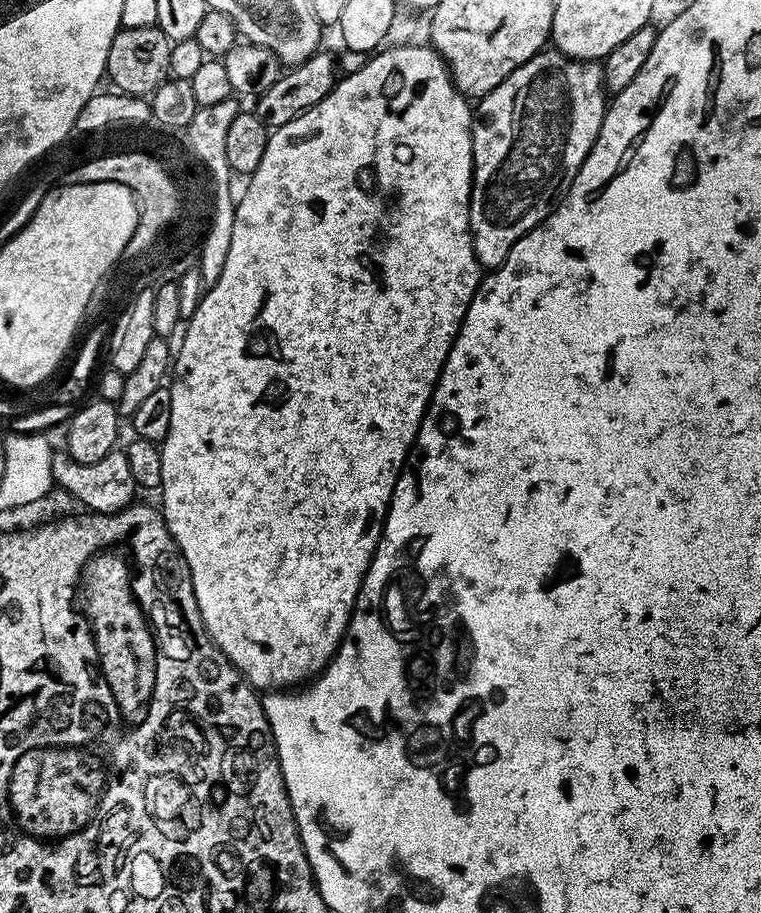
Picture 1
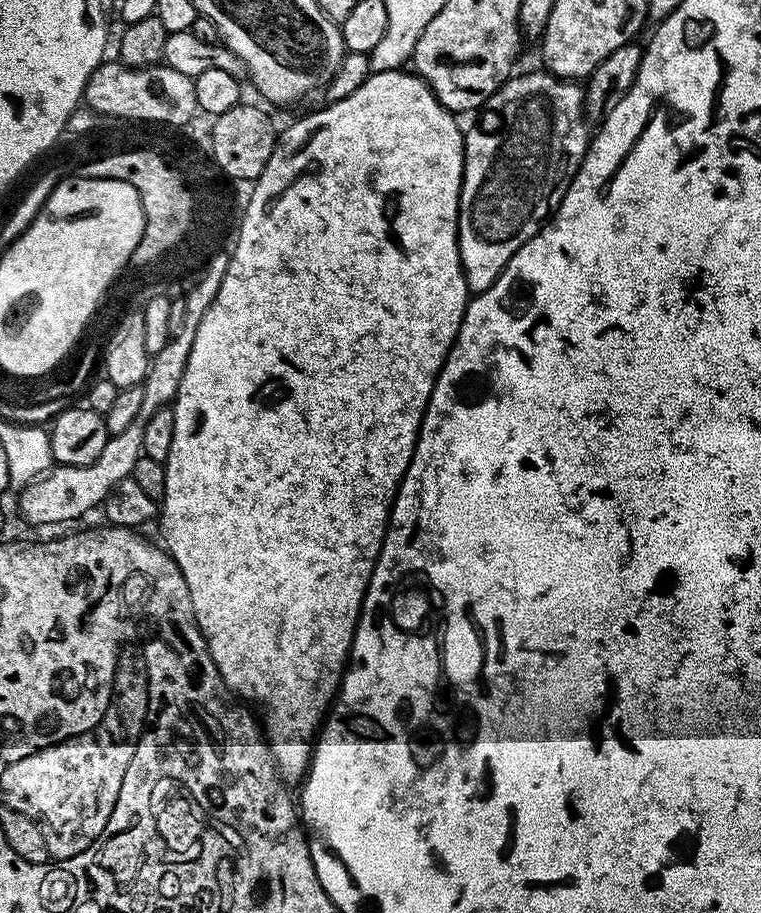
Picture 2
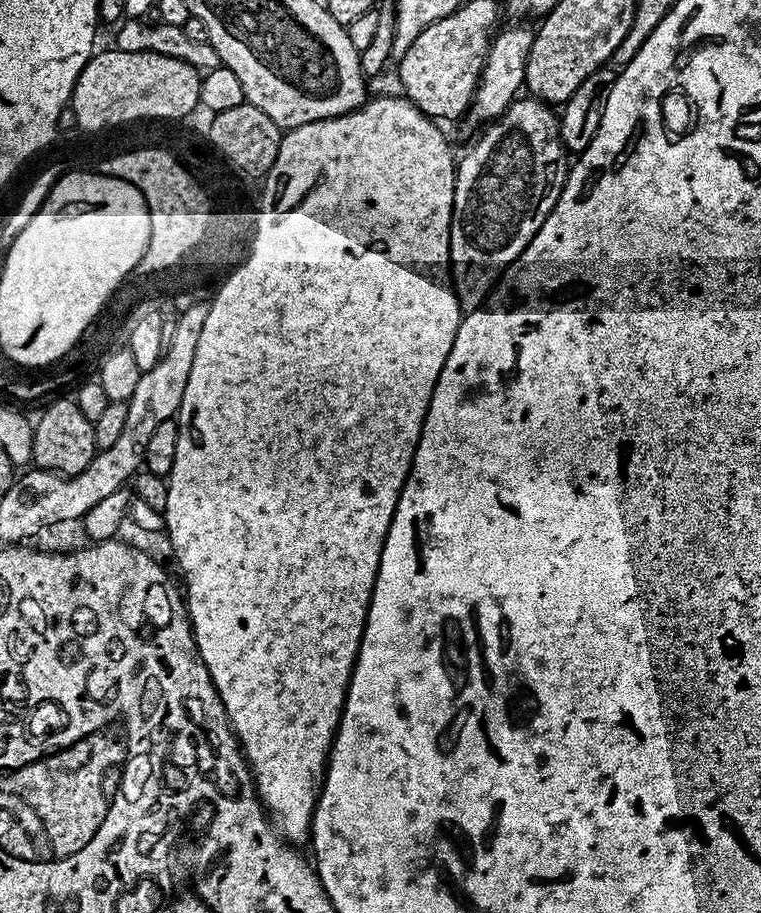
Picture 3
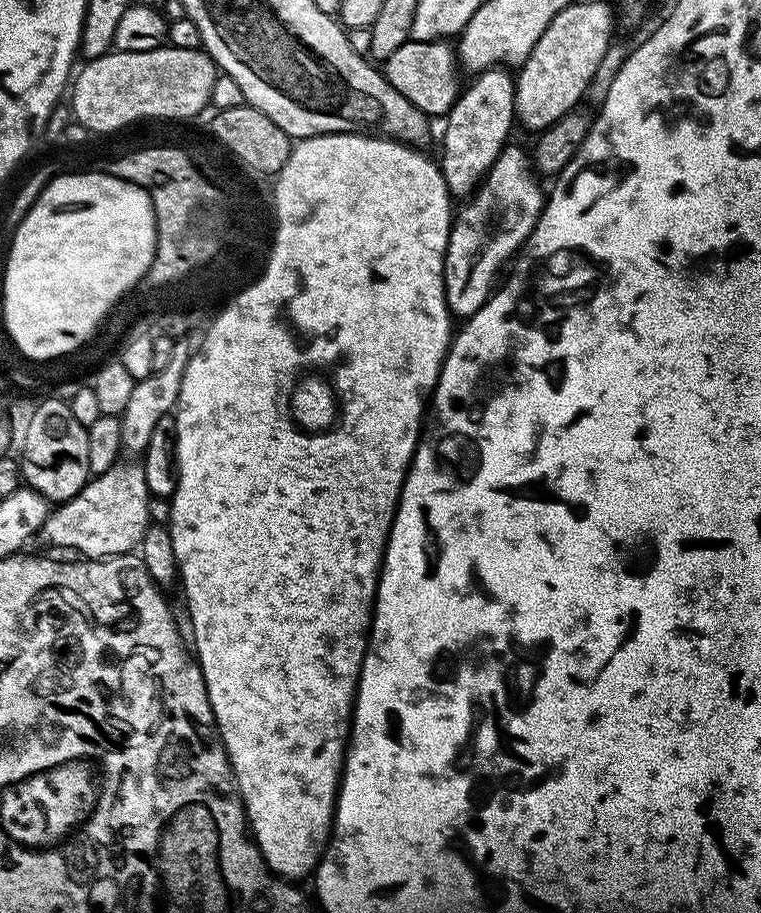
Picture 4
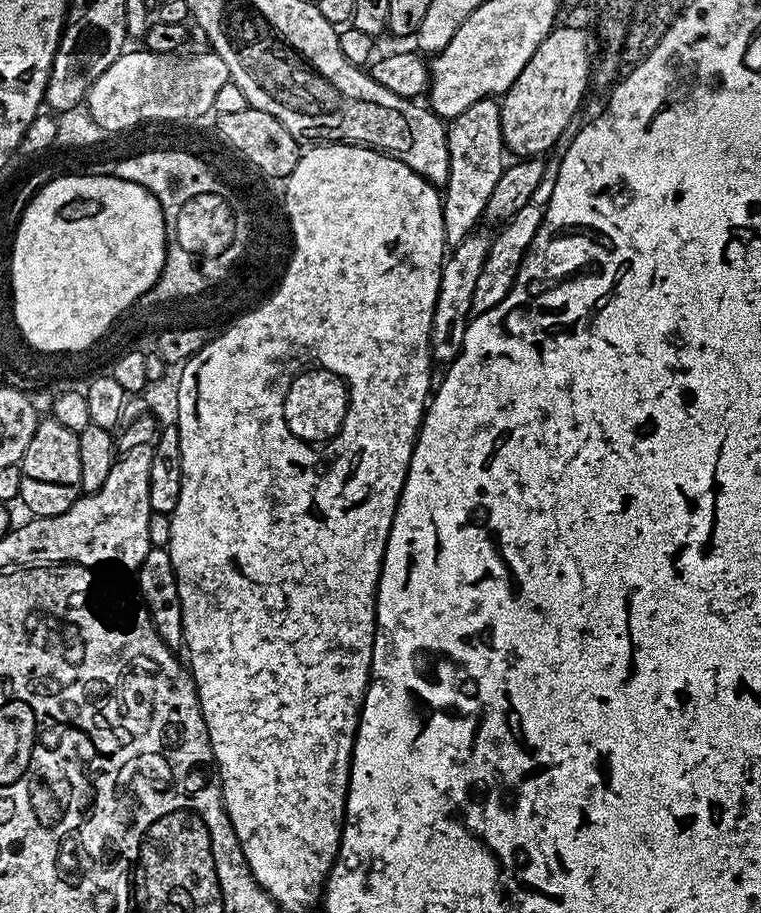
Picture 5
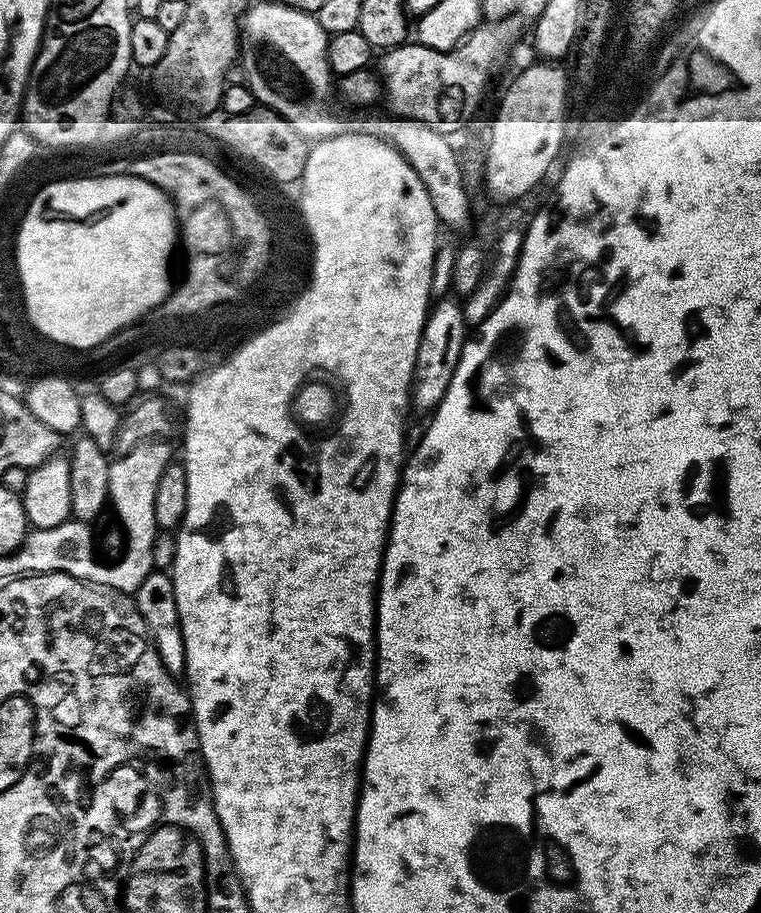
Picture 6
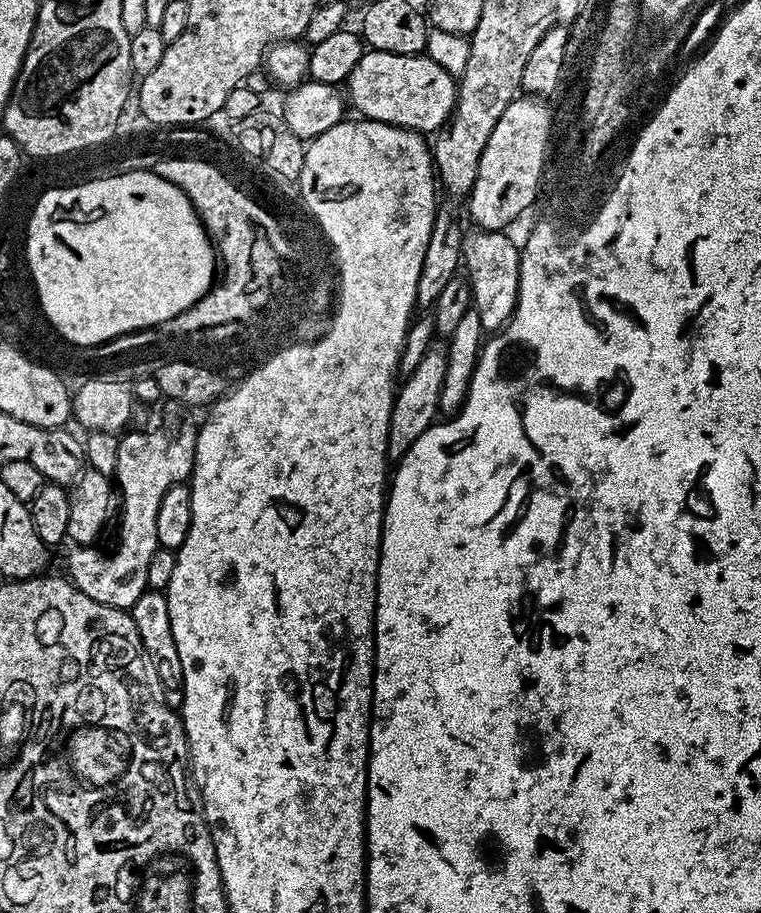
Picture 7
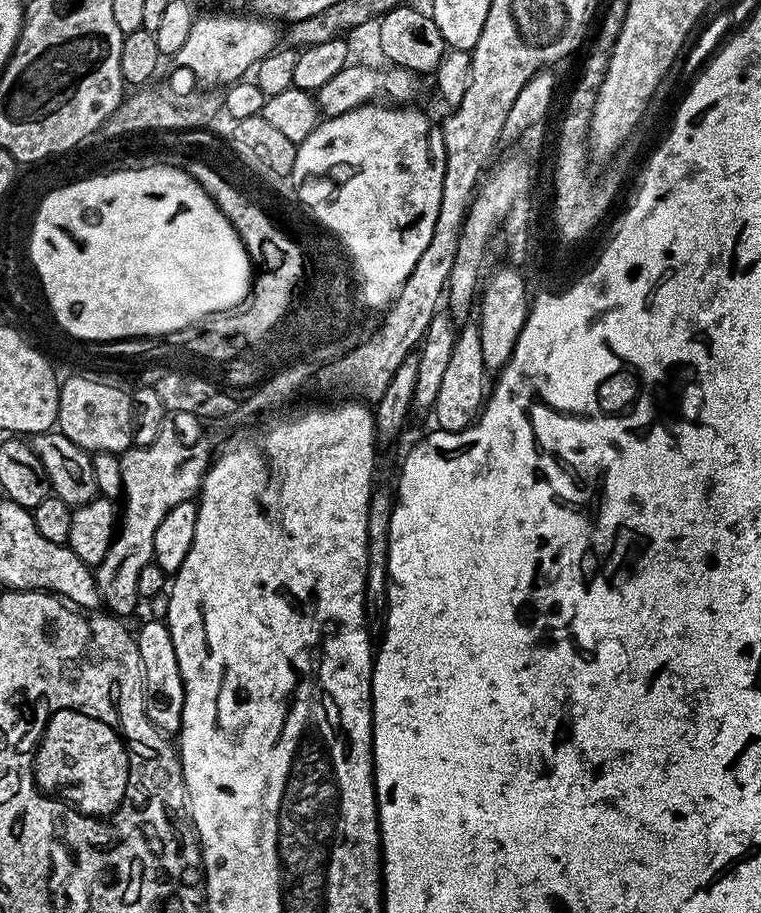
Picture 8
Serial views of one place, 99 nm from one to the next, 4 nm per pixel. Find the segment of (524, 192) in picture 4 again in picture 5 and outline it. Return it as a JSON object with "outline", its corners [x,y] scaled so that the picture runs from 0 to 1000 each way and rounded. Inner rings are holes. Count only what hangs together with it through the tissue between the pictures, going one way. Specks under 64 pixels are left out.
{"outline":[[[622,256],[615,258],[585,284],[583,292],[578,295],[578,312],[576,313],[576,326],[570,335],[570,348],[568,349],[568,393],[574,400],[587,401],[595,394],[601,394],[607,383],[607,375],[612,370],[615,353],[622,345],[619,327],[623,321],[623,311],[628,300],[633,297],[639,287],[643,260]]]}

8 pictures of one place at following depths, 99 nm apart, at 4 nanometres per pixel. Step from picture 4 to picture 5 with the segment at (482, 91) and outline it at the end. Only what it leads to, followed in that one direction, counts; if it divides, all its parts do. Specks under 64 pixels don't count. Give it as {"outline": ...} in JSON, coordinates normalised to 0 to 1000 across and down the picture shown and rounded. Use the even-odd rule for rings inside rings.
{"outline":[[[650,108],[629,110],[623,116],[602,125],[587,137],[589,163],[591,164],[591,191],[581,206],[583,226],[583,266],[590,273],[604,268],[615,258],[627,253],[625,244],[636,241],[639,221],[654,195],[660,195],[665,183],[665,163],[657,115]]]}

